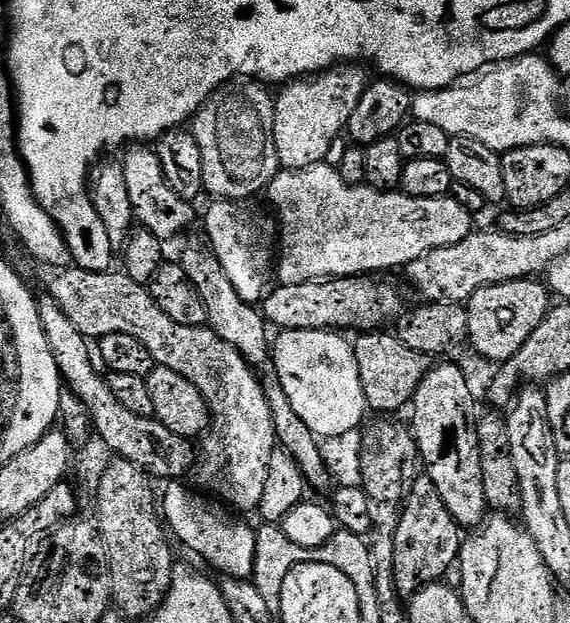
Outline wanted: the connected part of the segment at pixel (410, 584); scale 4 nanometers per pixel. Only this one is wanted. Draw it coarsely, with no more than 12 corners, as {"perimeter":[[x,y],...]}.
{"perimeter":[[424,475],[391,538],[397,596],[448,578],[463,530]]}

